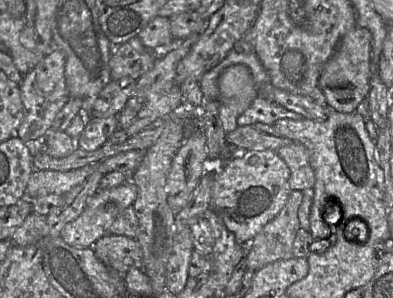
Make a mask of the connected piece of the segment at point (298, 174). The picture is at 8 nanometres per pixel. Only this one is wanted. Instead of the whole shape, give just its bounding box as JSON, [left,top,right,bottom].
[277,141,315,191]

